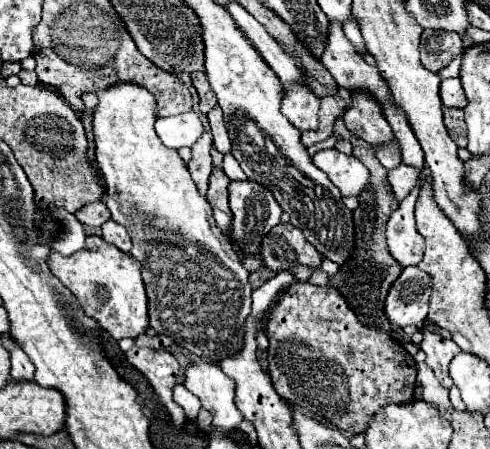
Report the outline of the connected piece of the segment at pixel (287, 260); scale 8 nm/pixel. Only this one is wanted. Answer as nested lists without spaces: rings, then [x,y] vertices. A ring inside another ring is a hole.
[[[279,223],[271,235],[263,239],[263,261],[265,267],[273,271],[289,269],[295,265],[309,265],[313,269],[313,283],[329,285],[329,275],[319,269],[321,255],[291,223]]]

